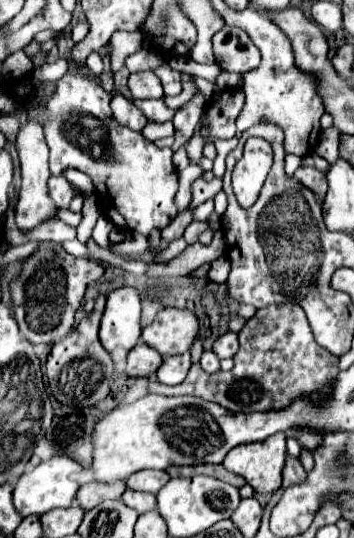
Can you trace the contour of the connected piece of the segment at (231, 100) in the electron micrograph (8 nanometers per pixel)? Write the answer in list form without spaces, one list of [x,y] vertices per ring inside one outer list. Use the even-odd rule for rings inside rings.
[[[234,89],[234,91],[220,91],[220,95],[212,101],[212,103],[206,103],[206,109],[204,109],[204,115],[200,119],[200,137],[210,143],[212,139],[232,139],[236,135],[236,115],[240,113],[242,109],[242,103],[244,103],[244,91],[242,89]]]

